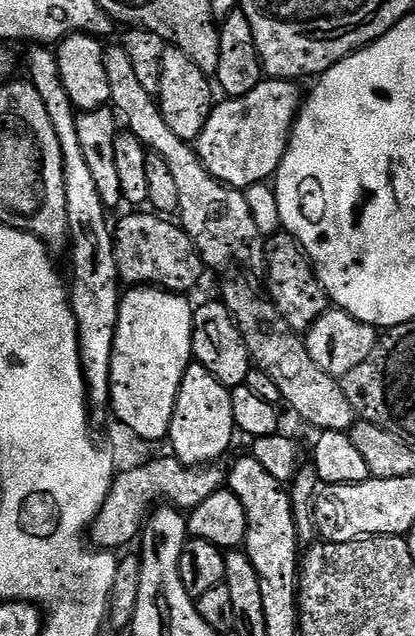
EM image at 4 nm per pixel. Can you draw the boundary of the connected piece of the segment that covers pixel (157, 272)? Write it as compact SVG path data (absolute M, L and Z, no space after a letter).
M129 211L121 222L116 222L113 229L113 242L115 243L115 259L119 267L119 275L122 282L129 287L156 287L158 289L167 289L174 293L184 294L185 289L193 289L201 281L201 272L206 272L206 265L201 262L199 251L195 243L181 228L180 224L171 222L164 216L158 215L152 211Z

